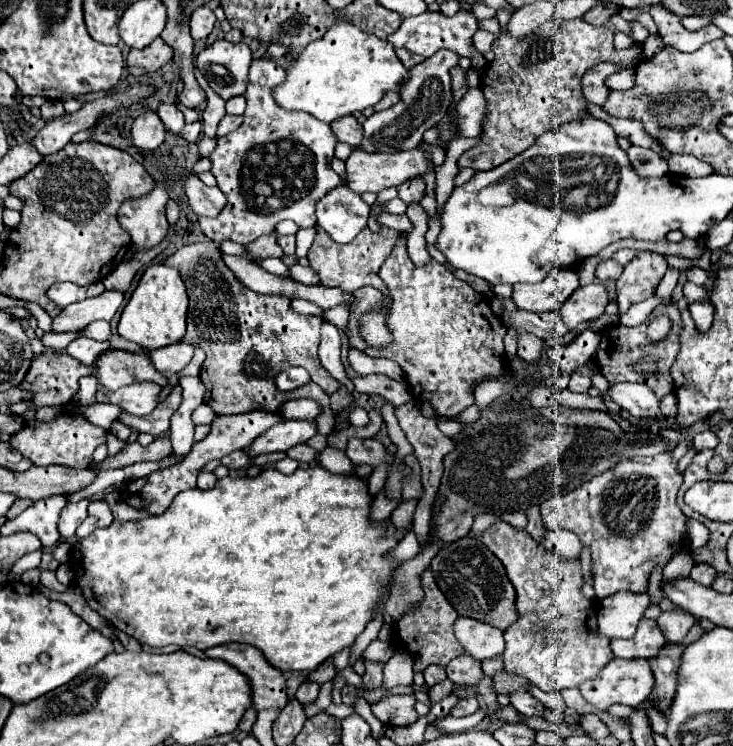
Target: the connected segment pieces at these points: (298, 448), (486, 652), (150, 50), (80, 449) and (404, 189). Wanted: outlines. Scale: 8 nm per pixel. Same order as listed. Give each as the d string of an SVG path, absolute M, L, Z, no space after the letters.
M295 445L295 447L291 447L289 451L287 451L287 457L291 457L291 459L295 459L295 461L299 461L299 463L303 463L303 465L309 465L309 463L313 463L315 461L315 455L317 455L317 451L313 449L313 447L309 447L309 445Z
M459 617L455 623L455 637L463 645L465 653L475 657L477 661L499 657L505 649L503 631L477 619Z
M155 39L151 45L143 49L131 49L127 57L127 71L131 75L145 75L151 71L157 71L173 57L173 51L169 45L163 43L163 39Z
M65 413L47 423L27 421L25 427L9 439L9 445L15 447L23 457L33 461L33 465L67 465L75 469L85 469L93 459L93 451L101 443L105 443L105 429L93 427L83 417L73 417Z
M415 175L415 177L407 179L405 183L401 183L401 185L397 187L397 191L399 191L399 197L401 197L407 205L409 205L409 203L419 203L421 197L423 197L423 191L425 191L425 181L423 181L419 175Z

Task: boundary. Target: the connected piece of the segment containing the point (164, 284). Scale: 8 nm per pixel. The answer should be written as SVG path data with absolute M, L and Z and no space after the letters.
M163 263L149 265L139 279L137 289L133 291L127 307L123 309L121 321L117 325L117 333L123 339L139 343L145 349L159 349L171 343L177 343L185 335L185 319L187 319L187 287L177 269L167 267Z

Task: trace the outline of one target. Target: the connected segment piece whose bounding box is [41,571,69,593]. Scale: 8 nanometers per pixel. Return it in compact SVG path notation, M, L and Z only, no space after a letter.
M43 571L43 573L41 573L41 583L43 583L45 587L49 587L51 591L55 591L55 593L65 593L65 591L69 589L69 587L65 587L63 583L57 581L57 577L55 577L53 571Z

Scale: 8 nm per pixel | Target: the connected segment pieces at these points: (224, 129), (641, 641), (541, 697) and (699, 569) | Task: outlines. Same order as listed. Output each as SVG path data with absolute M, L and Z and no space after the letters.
M225 115L225 117L221 119L221 123L219 123L217 137L223 137L223 135L235 131L235 129L241 125L241 121L243 121L243 117L231 117L231 115Z
M645 619L639 621L637 633L631 639L615 639L611 641L611 651L615 657L623 659L633 659L633 657L655 657L657 651L663 647L665 637L657 625L655 619Z
M535 685L527 686L528 692L540 701L546 708L549 709L564 709L566 707L565 702L558 691L555 693L545 693L541 691Z
M695 563L689 576L697 581L697 583L701 583L701 585L711 585L713 579L715 579L715 575L717 575L717 571L711 565L707 565L707 563Z

